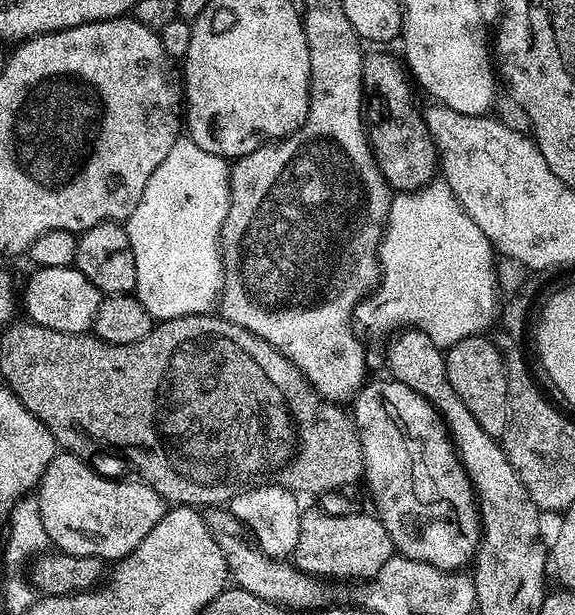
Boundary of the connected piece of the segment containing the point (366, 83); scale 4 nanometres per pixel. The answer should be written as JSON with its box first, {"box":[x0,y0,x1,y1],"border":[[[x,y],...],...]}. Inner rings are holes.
{"box":[361,53,439,192],"border":[[[366,53],[361,60],[361,93],[363,95],[363,117],[365,135],[369,138],[369,147],[375,158],[379,172],[393,192],[410,192],[423,189],[434,181],[439,170],[437,146],[427,132],[424,119],[419,110],[413,108],[412,92],[409,91],[410,79],[400,57],[392,58],[389,54]]]}

